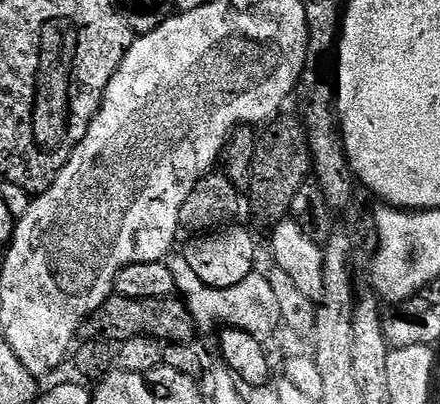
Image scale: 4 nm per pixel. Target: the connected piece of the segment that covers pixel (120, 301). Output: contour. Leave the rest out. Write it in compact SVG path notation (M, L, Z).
M114 294L79 326L79 336L83 340L106 340L115 346L138 336L152 336L153 339L160 342L186 344L196 339L195 332L197 333L195 317L192 316L182 299L138 300Z

